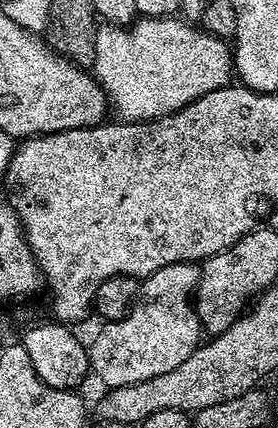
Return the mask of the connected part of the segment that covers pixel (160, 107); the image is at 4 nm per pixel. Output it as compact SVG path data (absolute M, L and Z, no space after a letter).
M139 17L130 25L103 25L95 32L95 66L93 74L103 86L112 108L119 110L118 118L123 121L142 121L144 119L160 119L162 115L170 115L172 111L180 111L183 107L189 106L193 101L205 97L207 93L213 93L213 89L221 89L228 86L233 79L233 51L228 40L219 39L208 31L192 25L179 17L164 17L162 19L148 19Z

